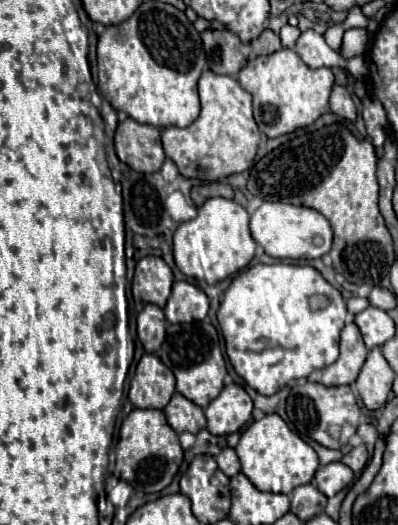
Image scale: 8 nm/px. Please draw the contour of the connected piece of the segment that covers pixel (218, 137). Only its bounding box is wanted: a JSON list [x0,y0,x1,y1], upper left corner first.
[161,71,261,181]

